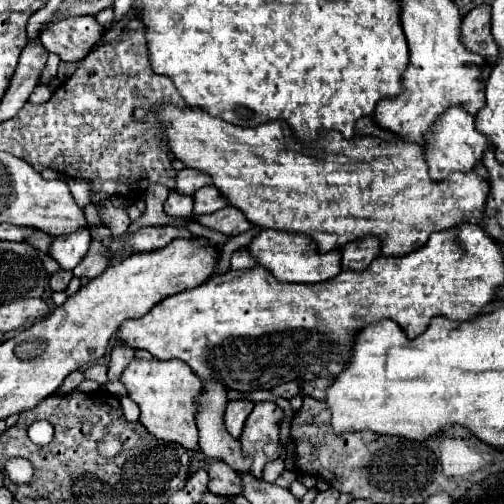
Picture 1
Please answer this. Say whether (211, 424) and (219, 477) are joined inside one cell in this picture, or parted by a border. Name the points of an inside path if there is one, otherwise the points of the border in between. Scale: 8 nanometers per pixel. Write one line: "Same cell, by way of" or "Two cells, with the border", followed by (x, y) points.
Two cells, with the border (214, 461), (225, 462), (226, 464), (228, 464), (228, 466), (231, 466), (239, 474)

